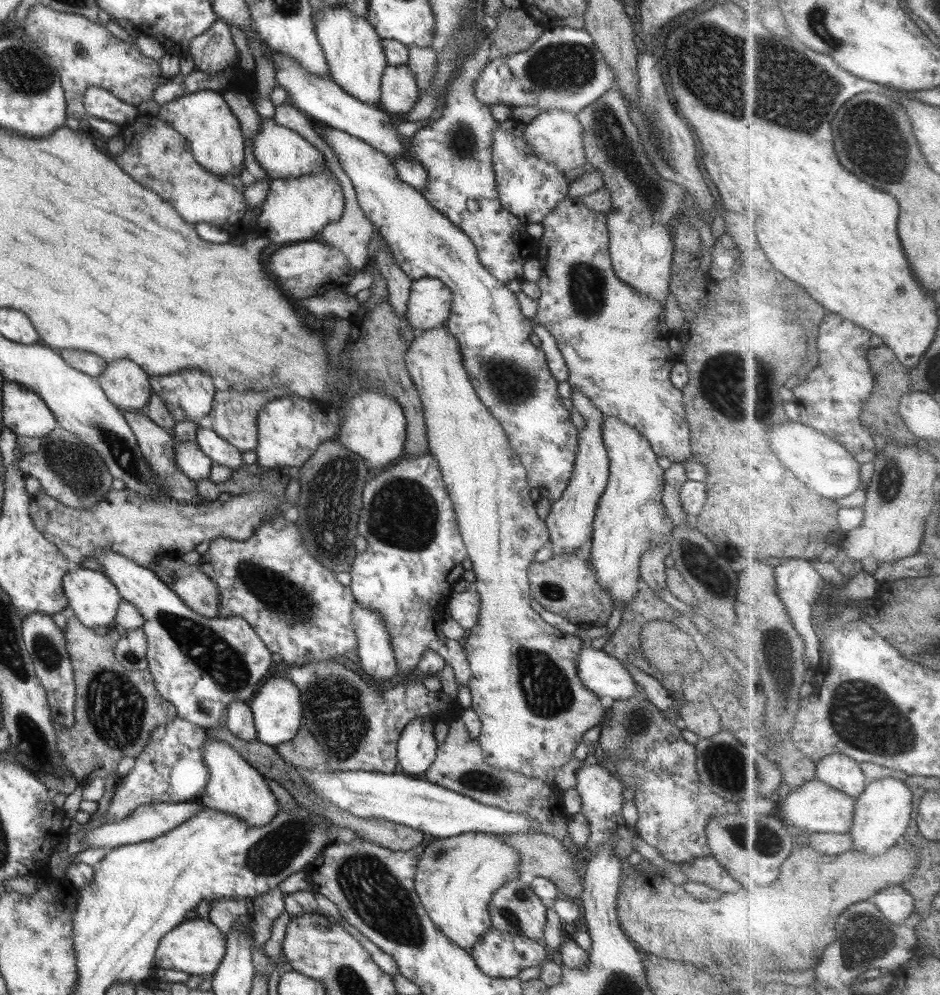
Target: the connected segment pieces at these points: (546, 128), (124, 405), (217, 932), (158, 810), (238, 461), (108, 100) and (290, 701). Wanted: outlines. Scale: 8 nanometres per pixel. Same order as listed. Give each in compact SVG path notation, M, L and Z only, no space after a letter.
M550 109L542 111L532 122L524 124L524 139L532 147L532 151L556 165L559 169L567 171L577 166L586 164L586 155L584 154L584 126L578 121L576 113L564 111L562 109Z
M126 358L107 363L96 379L110 402L124 411L141 412L151 395L149 374L140 365Z
M188 919L160 939L155 954L155 967L174 969L189 975L212 975L220 967L225 950L224 935L218 926L207 919Z
M198 800L180 803L150 802L150 804L142 804L142 806L138 806L138 808L130 814L131 816L128 819L110 825L106 824L105 826L91 831L86 837L82 838L82 845L84 845L84 850L102 847L109 851L120 845L147 841L167 834L170 830L182 824L182 822L195 816L202 807L206 806Z
M198 426L195 441L200 450L206 453L206 456L209 456L213 462L228 466L232 470L238 470L244 464L244 461L242 461L243 451L224 440L214 430Z
M90 87L86 89L83 100L87 116L109 120L120 127L124 124L132 124L140 113L137 107L122 102L105 88Z
M270 678L258 694L249 700L249 706L253 715L256 740L270 747L292 740L303 727L303 711L300 703L300 692L292 683L292 680L284 678Z

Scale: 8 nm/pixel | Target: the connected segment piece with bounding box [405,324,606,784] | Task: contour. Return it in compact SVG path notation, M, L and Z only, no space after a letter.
M444 324L438 328L418 333L418 336L414 338L414 341L411 343L409 350L406 351L405 358L406 368L408 368L408 372L410 372L412 382L416 385L425 411L424 420L428 451L429 454L434 456L438 461L444 485L448 493L450 493L452 503L454 503L454 513L456 513L456 522L458 523L458 529L460 529L460 535L462 535L462 540L464 541L464 545L466 545L466 551L468 551L468 556L472 561L472 570L474 574L476 574L476 581L474 583L481 604L478 613L479 620L476 626L470 628L470 632L468 632L468 636L466 636L466 642L464 642L464 650L466 651L466 658L468 659L468 665L470 665L470 671L472 671L472 678L470 678L470 683L467 688L470 689L471 693L471 707L478 714L481 721L481 734L477 736L477 739L483 751L484 761L493 768L498 768L500 770L516 770L516 772L520 772L520 774L524 774L524 776L528 776L528 778L540 778L542 782L550 784L550 782L554 781L556 774L558 774L562 766L573 759L574 750L579 742L582 742L582 736L594 726L599 725L606 715L606 712L602 707L600 698L595 696L594 692L591 692L590 689L584 687L582 679L578 677L576 660L578 660L578 654L580 654L580 650L582 650L582 639L570 633L562 633L554 626L546 623L546 621L540 617L540 614L530 607L531 596L527 572L529 566L536 560L536 552L538 552L542 546L547 546L550 542L546 520L542 520L542 518L538 517L535 501L532 499L530 492L531 487L527 482L526 467L518 458L516 451L512 449L511 441L502 428L502 425L498 422L498 419L490 413L486 405L478 398L477 392L470 382L470 375L468 375L468 371L464 369L464 365L462 364L460 344L453 334L448 331L448 327Z

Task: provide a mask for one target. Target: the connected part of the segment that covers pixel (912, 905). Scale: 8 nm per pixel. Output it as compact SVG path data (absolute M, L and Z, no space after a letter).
M890 885L882 889L874 902L882 909L882 912L896 924L906 923L912 914L918 911L916 897L902 885Z

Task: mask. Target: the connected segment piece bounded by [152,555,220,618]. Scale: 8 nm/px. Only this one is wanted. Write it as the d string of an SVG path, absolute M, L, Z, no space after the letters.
M164 555L156 563L152 563L152 570L194 612L206 618L218 617L218 585L198 565L188 564L181 557Z

